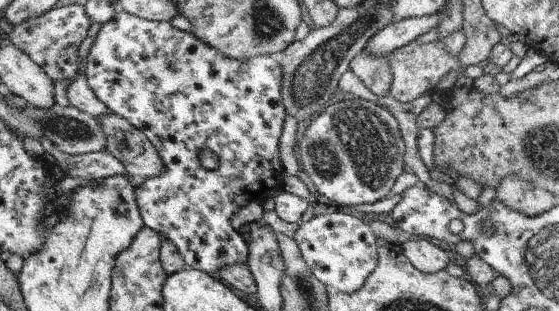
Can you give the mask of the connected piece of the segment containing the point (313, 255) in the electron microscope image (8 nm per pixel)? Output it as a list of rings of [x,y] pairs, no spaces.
[[[341,209],[300,222],[292,240],[310,274],[330,291],[351,293],[358,290],[377,263],[376,238],[368,224],[344,214]]]

